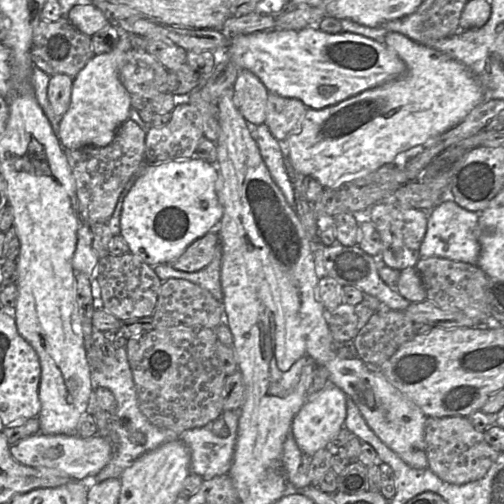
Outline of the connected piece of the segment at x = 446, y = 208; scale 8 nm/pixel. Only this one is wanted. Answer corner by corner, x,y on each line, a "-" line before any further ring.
449,197
428,212
427,230
420,246
420,258
442,257
454,261
476,264
480,254
477,237
479,214
468,211

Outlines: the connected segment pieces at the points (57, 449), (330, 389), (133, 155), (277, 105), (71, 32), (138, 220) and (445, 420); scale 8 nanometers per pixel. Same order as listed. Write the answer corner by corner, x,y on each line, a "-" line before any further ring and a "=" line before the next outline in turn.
39,432
10,445
10,453
20,464
56,469
73,480
82,480
87,476
96,476
109,463
112,457
112,446
108,440
97,433
92,437
84,438
78,434
45,435
=
329,384
314,399
308,399
303,404
292,420
291,433
304,453
313,456
318,450
331,445
331,440
344,426
346,401
347,395
337,386
=
127,119
117,130
113,141
105,147
87,146
71,150
64,148
65,156
76,182
78,213
87,225
108,223
125,185
144,161
146,133
133,120
=
269,92
265,124
279,142
285,141
291,134
297,132
307,109
299,99
=
67,19
57,21
41,20
34,29
31,45
31,58
35,67
49,76
65,74
75,78
94,56
91,37
81,33
=
197,157
146,166
122,205
120,235
128,244
129,252
152,267
171,264
176,260
193,241
205,235
221,220
223,208
216,192
218,176
218,172
210,163
=
465,416
428,417
425,442
428,468
441,480
454,485
482,479
501,453
487,443
484,432
477,431

